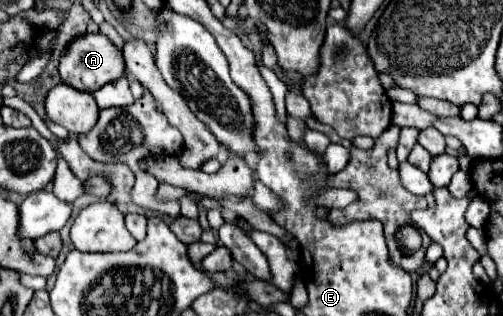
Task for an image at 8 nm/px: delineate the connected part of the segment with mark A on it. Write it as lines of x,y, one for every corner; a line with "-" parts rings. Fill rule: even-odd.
86,32
86,34
78,36
76,40
72,40
68,44
68,48
62,52
58,70
60,70
60,78
64,84
68,84
80,92
94,92
108,82
120,80
126,72
126,64
124,64
124,56
122,56
120,48
114,46
108,36
104,36
102,32
94,32
94,34

